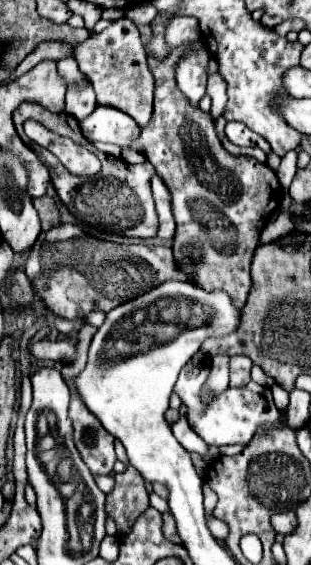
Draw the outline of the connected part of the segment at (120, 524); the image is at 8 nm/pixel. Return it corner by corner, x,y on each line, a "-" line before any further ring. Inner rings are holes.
115,441
117,459
127,467
123,473
115,475
115,487
107,493
107,515
117,523
117,533
125,535
131,531
135,519
149,507
149,493
143,477
127,463
125,447

